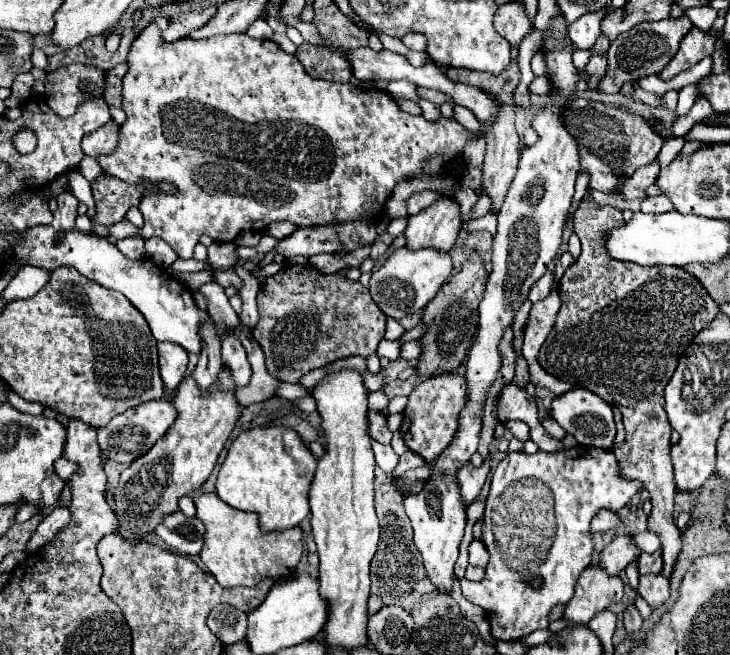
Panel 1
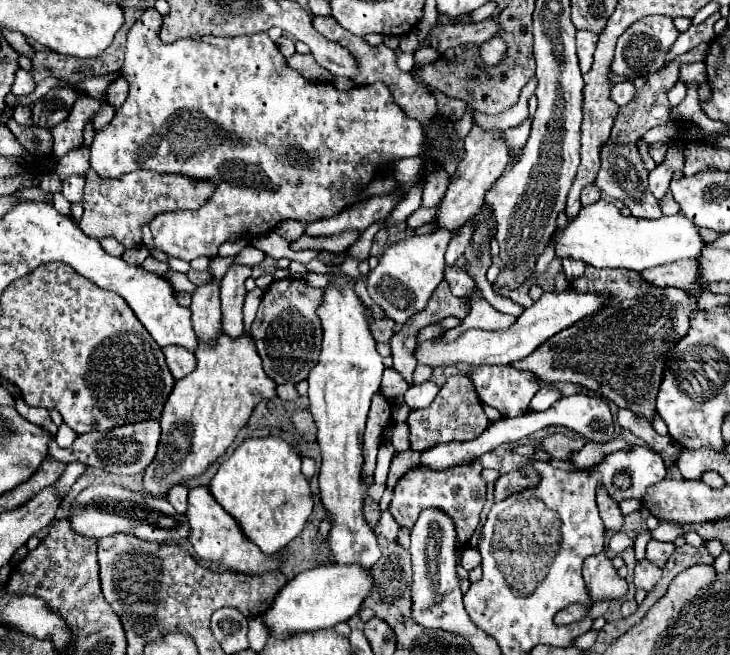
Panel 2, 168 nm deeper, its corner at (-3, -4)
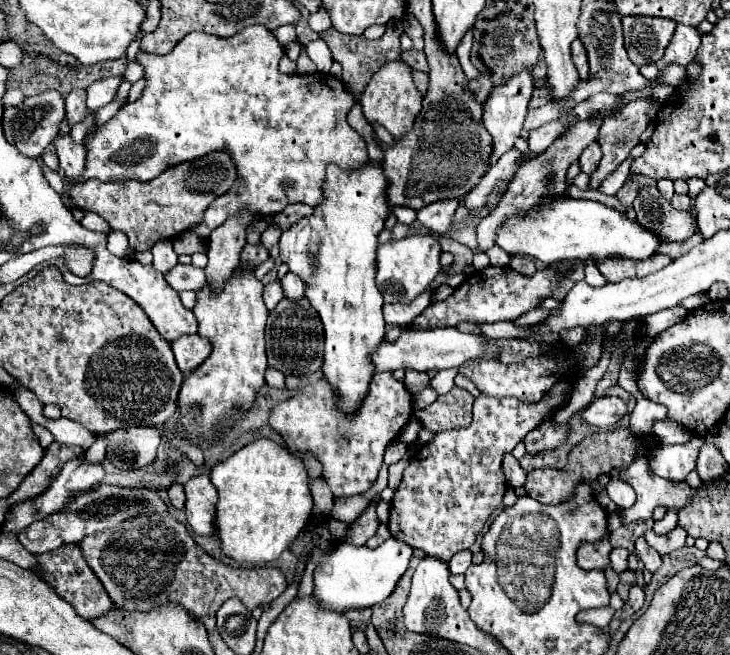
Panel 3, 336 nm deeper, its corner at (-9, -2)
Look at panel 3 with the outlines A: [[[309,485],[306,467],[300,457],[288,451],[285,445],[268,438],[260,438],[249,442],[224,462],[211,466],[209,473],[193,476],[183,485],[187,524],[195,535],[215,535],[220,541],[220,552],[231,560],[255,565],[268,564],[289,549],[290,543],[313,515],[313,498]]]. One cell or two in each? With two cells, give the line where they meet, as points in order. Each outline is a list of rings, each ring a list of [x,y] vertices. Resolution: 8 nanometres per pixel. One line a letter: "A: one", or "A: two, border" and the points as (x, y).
A: two, border (209, 473), (209, 480), (217, 494), (215, 502), (216, 513), (213, 520), (215, 534)

